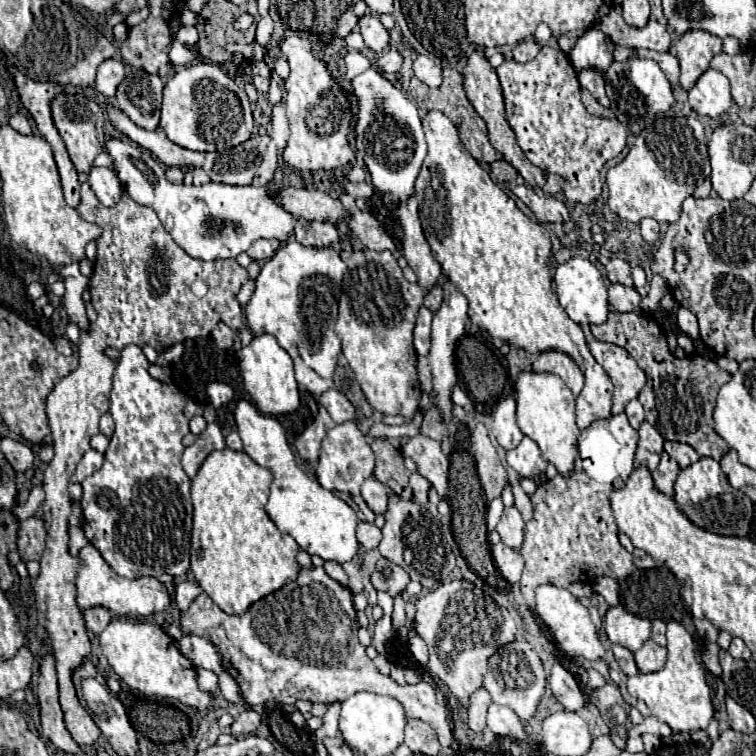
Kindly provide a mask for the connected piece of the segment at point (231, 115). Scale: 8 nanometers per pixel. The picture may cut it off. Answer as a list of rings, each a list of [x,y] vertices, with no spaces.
[[[199,61],[167,79],[161,105],[161,127],[167,137],[191,151],[223,151],[245,143],[253,133],[253,115],[247,93],[217,63]]]

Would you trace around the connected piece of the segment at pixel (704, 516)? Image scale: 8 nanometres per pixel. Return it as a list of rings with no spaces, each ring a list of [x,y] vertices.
[[[701,457],[697,463],[681,469],[675,481],[675,499],[681,511],[699,527],[721,535],[737,535],[745,537],[749,533],[749,523],[753,517],[753,503],[743,493],[729,485],[727,475],[721,471],[719,463],[711,457]]]

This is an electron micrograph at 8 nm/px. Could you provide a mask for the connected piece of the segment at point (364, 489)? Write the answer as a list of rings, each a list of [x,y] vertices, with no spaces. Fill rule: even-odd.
[[[375,477],[365,479],[365,483],[361,485],[361,495],[365,499],[365,503],[375,511],[375,513],[385,513],[387,511],[387,487],[383,483],[379,483]]]

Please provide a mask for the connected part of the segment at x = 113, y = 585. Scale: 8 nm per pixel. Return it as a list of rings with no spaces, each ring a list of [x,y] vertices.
[[[87,543],[79,551],[79,559],[81,559],[81,569],[77,573],[77,605],[81,611],[95,607],[95,605],[103,605],[105,609],[109,609],[117,615],[149,617],[153,613],[167,611],[171,607],[173,599],[159,579],[155,579],[155,577],[137,577],[137,579],[119,577],[91,543]]]

